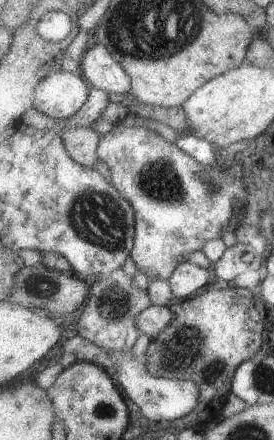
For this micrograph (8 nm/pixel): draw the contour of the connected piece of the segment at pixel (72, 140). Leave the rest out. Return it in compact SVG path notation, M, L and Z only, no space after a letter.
M95 125L91 127L65 127L61 135L68 152L79 164L89 168L97 166L97 160L100 160L98 148L102 134L96 129Z

